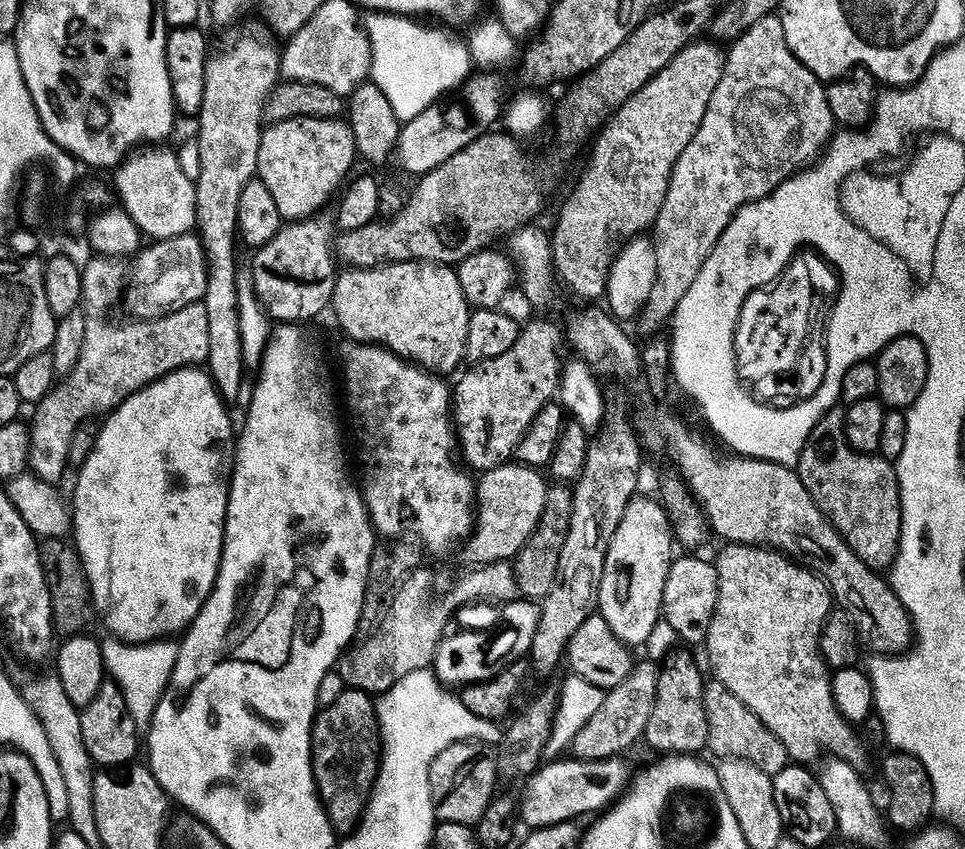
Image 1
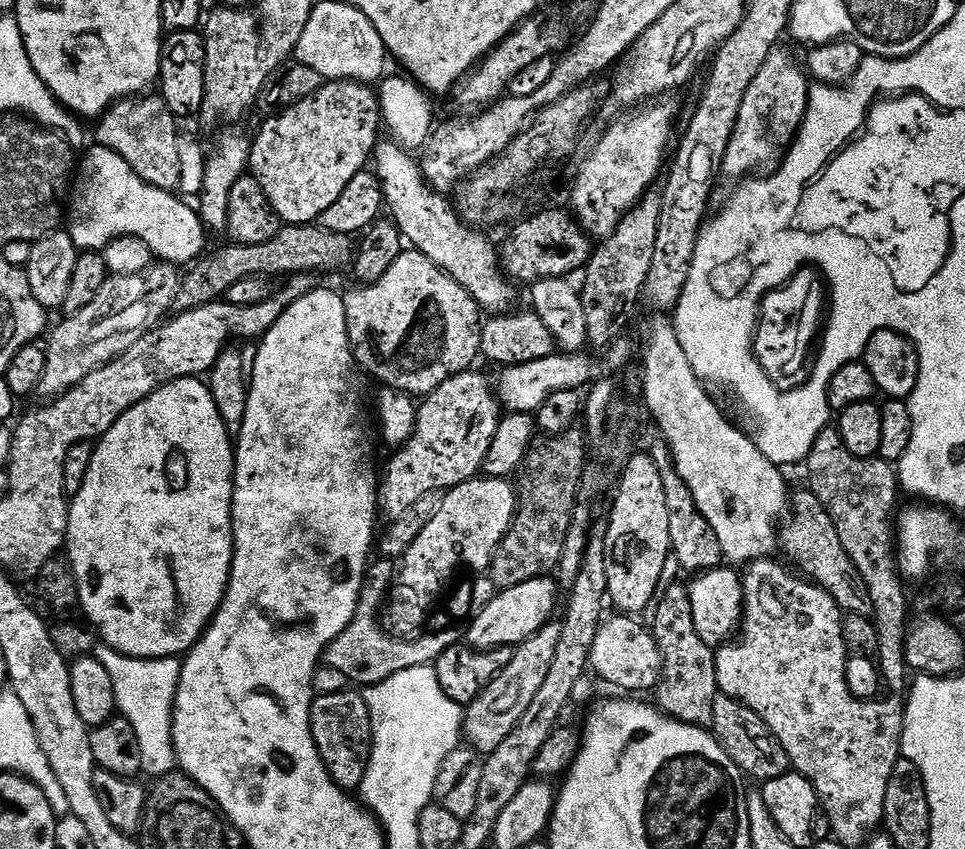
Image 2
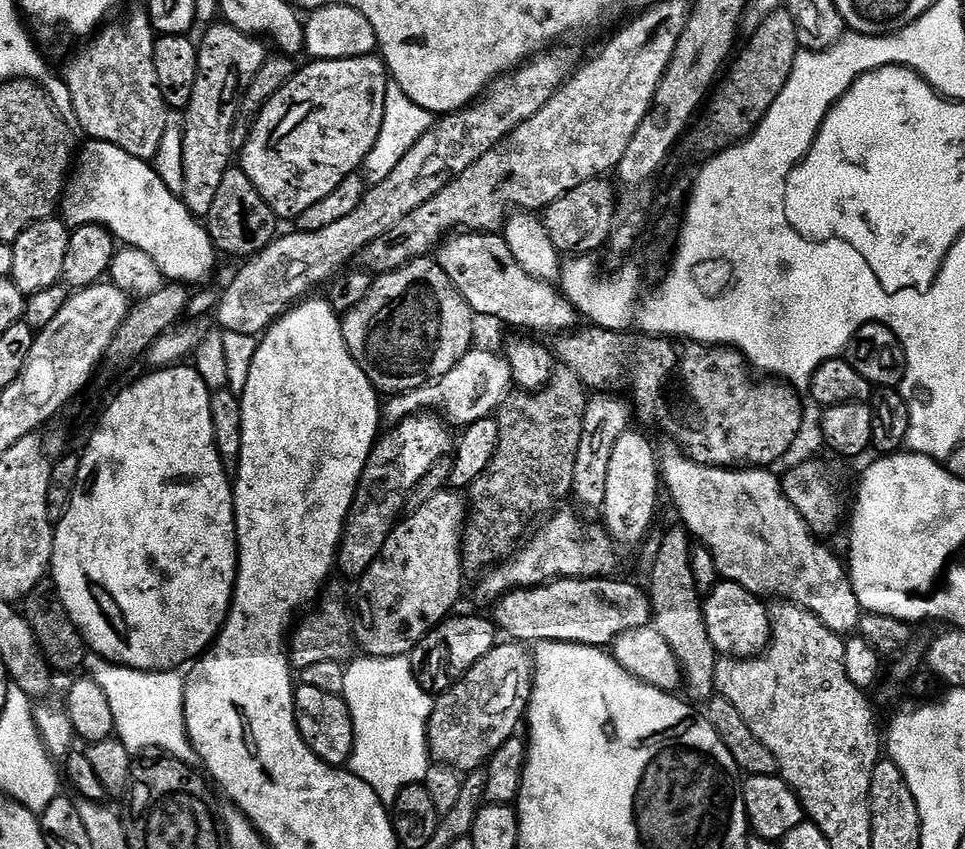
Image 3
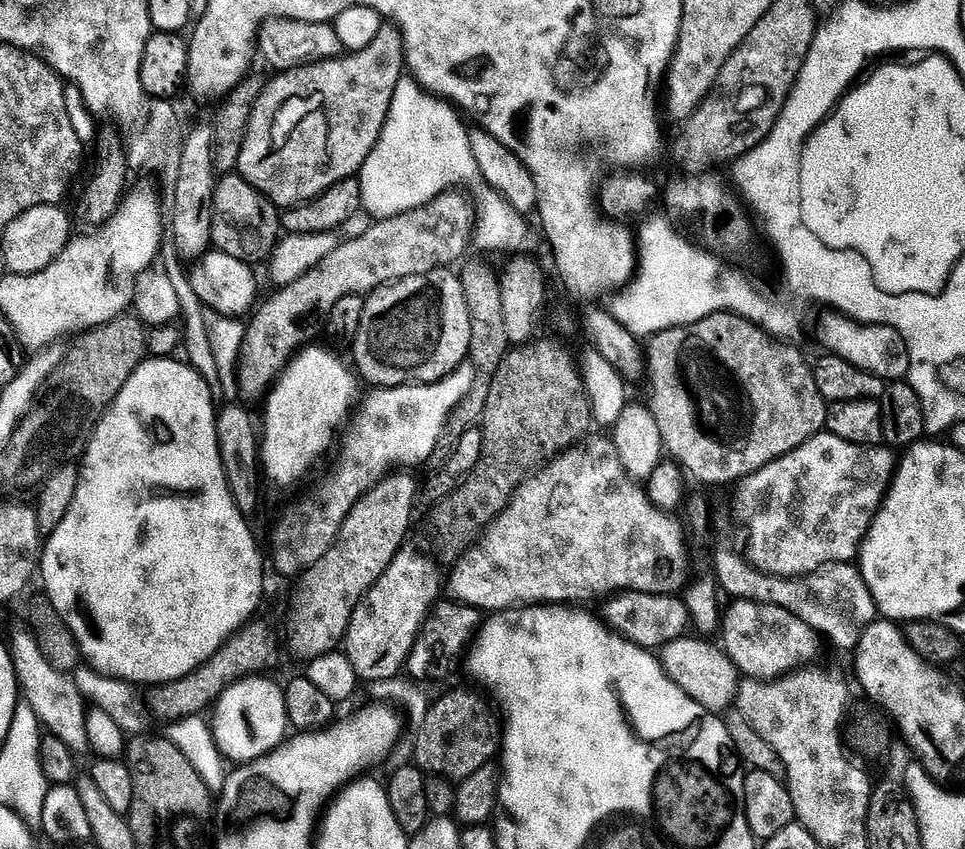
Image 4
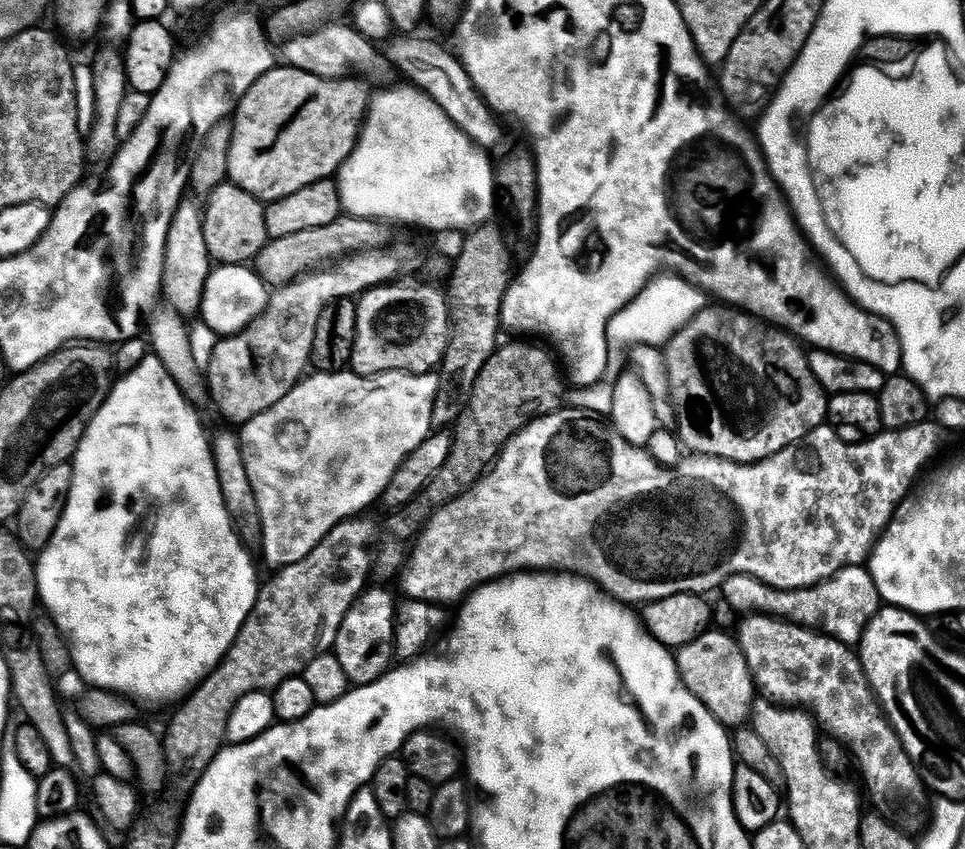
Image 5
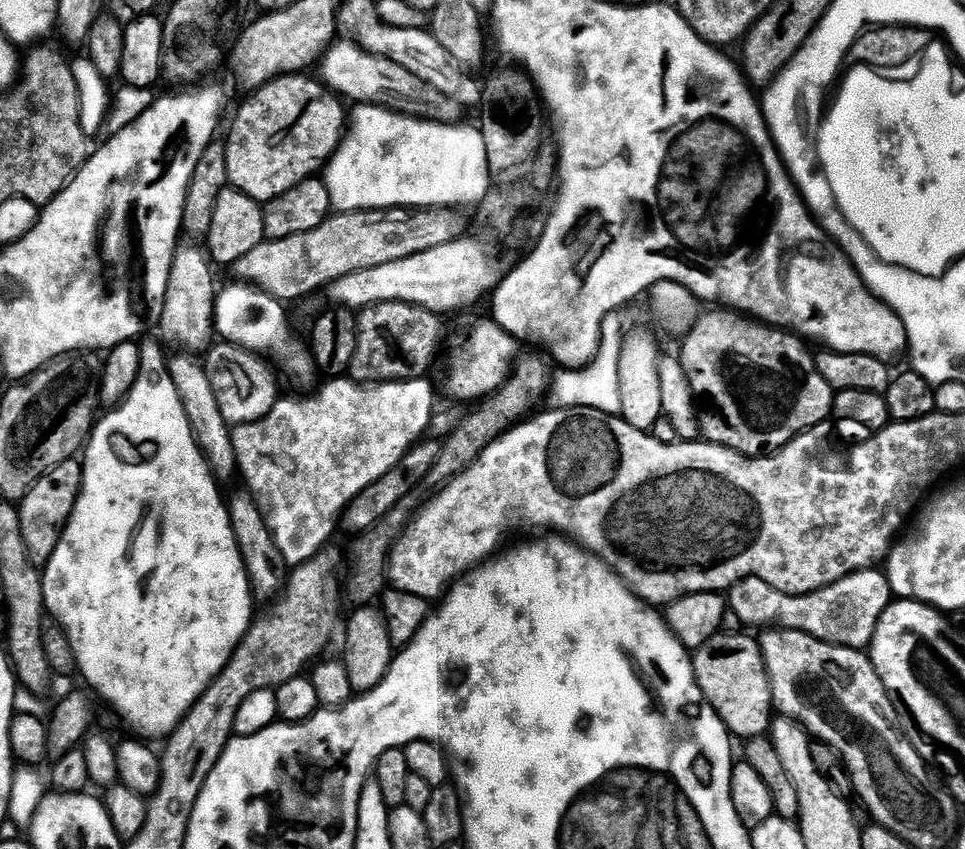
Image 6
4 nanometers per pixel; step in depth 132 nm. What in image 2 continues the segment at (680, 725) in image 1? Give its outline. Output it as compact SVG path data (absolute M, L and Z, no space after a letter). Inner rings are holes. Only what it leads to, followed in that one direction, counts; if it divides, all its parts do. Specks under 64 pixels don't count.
M682 583L666 588L655 605L656 617L653 618L652 624L650 623L656 645L660 648L660 657L664 659L664 672L654 692L657 700L655 703L665 716L671 716L673 720L693 724L695 728L711 729L718 716L716 652L706 642L702 642L694 626L694 614L687 587Z

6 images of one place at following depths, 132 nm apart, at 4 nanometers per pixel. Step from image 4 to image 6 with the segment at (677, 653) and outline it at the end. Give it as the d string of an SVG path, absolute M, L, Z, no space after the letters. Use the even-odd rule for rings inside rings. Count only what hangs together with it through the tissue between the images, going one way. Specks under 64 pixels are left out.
M718 635L695 649L692 656L692 669L704 695L704 703L716 711L729 733L736 738L763 736L771 729L774 719L772 687L766 662L759 639L752 636Z

